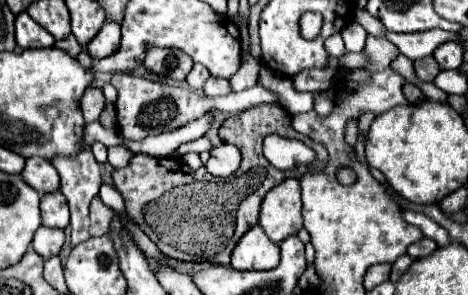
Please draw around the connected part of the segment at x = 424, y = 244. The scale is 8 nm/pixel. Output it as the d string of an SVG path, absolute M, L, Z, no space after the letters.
M422 238L422 240L418 240L416 244L410 244L410 246L408 246L408 256L414 258L414 260L416 260L416 258L424 258L424 256L432 254L436 248L438 248L438 244L436 244L434 240Z

